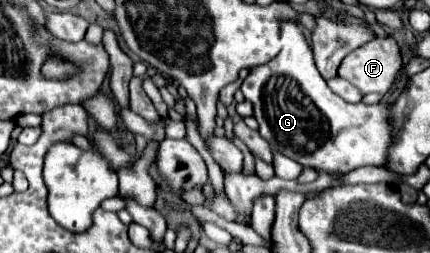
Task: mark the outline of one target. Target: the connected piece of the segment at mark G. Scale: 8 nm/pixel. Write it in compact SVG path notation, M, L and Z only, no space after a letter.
M283 21L281 23L281 41L283 47L277 57L273 57L269 63L253 67L247 75L247 79L241 85L241 93L247 101L253 103L255 119L259 123L259 133L269 141L273 149L287 155L289 159L295 159L301 165L315 167L325 173L333 171L353 171L363 165L375 165L383 167L387 163L387 151L393 143L393 113L389 103L377 103L377 105L365 105L365 103L347 103L339 95L335 95L325 79L319 75L315 63L313 63L313 51L303 35L303 27L295 21Z

